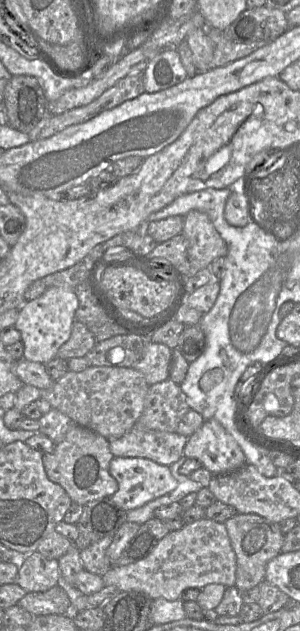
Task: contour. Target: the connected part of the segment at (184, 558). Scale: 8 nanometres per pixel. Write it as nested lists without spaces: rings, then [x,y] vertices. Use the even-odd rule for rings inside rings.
[[[204,517],[184,525],[180,530],[169,532],[147,557],[125,566],[112,565],[102,576],[102,579],[105,586],[115,586],[120,591],[139,592],[147,595],[152,600],[164,598],[168,601],[175,601],[180,599],[183,591],[188,588],[201,590],[209,584],[222,584],[226,588],[235,586],[236,568],[236,555],[226,525]]]

